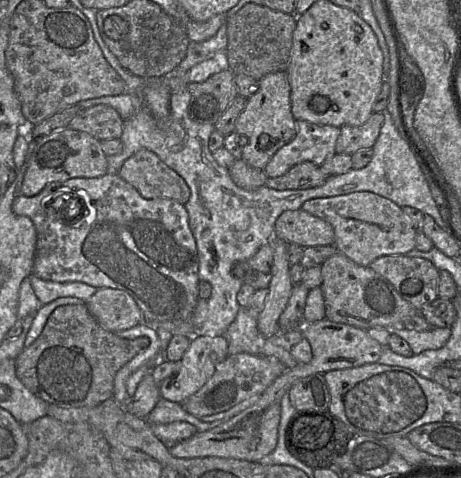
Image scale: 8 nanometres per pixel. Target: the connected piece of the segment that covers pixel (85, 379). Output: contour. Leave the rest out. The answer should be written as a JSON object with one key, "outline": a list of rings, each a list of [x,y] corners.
{"outline":[[[85,303],[67,304],[57,307],[50,314],[38,338],[30,346],[24,347],[21,353],[15,358],[16,375],[29,391],[49,404],[57,405],[61,408],[95,407],[113,397],[114,378],[116,373],[139,352],[145,350],[148,345],[149,339],[147,337],[138,337],[130,340],[121,338],[116,333],[105,330],[91,315]]]}

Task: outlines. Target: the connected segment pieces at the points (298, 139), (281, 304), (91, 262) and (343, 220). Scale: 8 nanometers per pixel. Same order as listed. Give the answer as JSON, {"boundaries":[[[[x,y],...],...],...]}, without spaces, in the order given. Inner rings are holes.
{"boundaries":[[[[296,120],[296,127],[295,138],[280,148],[263,169],[268,178],[279,177],[302,162],[321,166],[336,154],[335,146],[340,128],[301,120]]],[[[275,236],[270,241],[273,244],[272,278],[267,287],[268,294],[262,308],[256,313],[257,328],[264,337],[278,333],[278,321],[293,289],[290,279],[290,264],[287,260],[287,244]]],[[[105,174],[100,177],[94,178],[72,178],[64,182],[60,182],[62,192],[59,197],[68,197],[70,204],[67,207],[55,206],[52,208],[52,203],[46,202],[44,198],[50,194],[42,194],[41,191],[31,197],[24,195],[17,195],[12,204],[12,210],[17,215],[27,216],[34,223],[37,232],[37,244],[34,257],[34,264],[32,273],[43,280],[55,282],[84,282],[91,286],[101,288],[110,287],[114,289],[121,289],[127,292],[136,302],[142,314],[142,322],[147,324],[157,324],[164,321],[185,321],[188,320],[194,312],[198,297],[198,284],[199,284],[199,258],[196,246],[196,240],[189,226],[188,212],[184,204],[167,198],[144,198],[136,188],[123,180],[118,174]],[[70,209],[69,222],[64,219],[64,214]]],[[[368,191],[354,192],[334,197],[315,198],[305,201],[301,209],[326,220],[334,229],[335,243],[339,253],[361,266],[369,266],[375,259],[385,255],[405,255],[416,249],[417,230],[402,208],[393,201]]]]}

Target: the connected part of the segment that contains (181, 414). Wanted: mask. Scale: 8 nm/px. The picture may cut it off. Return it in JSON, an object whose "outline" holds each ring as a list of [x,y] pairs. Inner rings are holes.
{"outline":[[[160,398],[155,407],[145,418],[149,425],[168,424],[171,422],[188,422],[196,426],[198,431],[210,430],[225,421],[216,421],[213,423],[202,423],[199,417],[193,416],[185,411],[180,404],[170,402]]]}

